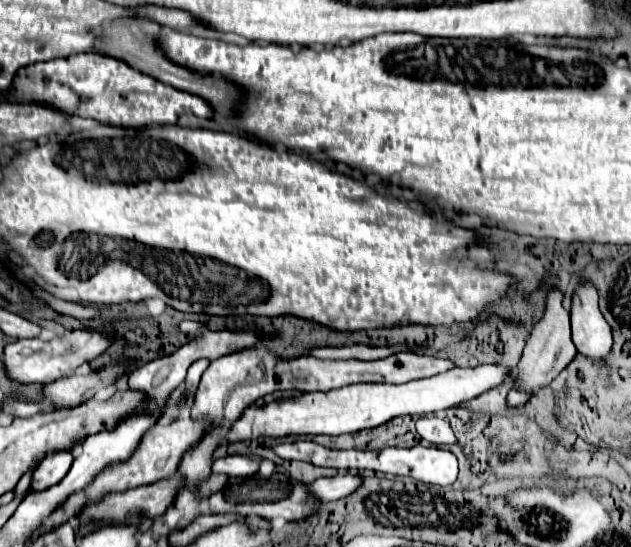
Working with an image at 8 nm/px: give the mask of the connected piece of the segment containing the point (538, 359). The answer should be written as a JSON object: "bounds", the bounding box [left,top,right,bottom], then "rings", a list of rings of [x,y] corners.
{"bounds":[507,290,577,406],"rings":[[[551,290],[547,296],[547,310],[545,316],[539,324],[535,324],[535,328],[531,330],[531,336],[527,340],[527,346],[523,350],[523,358],[517,364],[517,368],[521,368],[521,380],[517,380],[517,386],[509,392],[507,400],[511,406],[521,406],[527,400],[527,392],[533,392],[535,388],[547,386],[553,378],[557,378],[557,374],[575,358],[577,350],[571,342],[571,326],[569,326],[569,314],[563,310],[561,306],[561,292],[559,290]]]}

